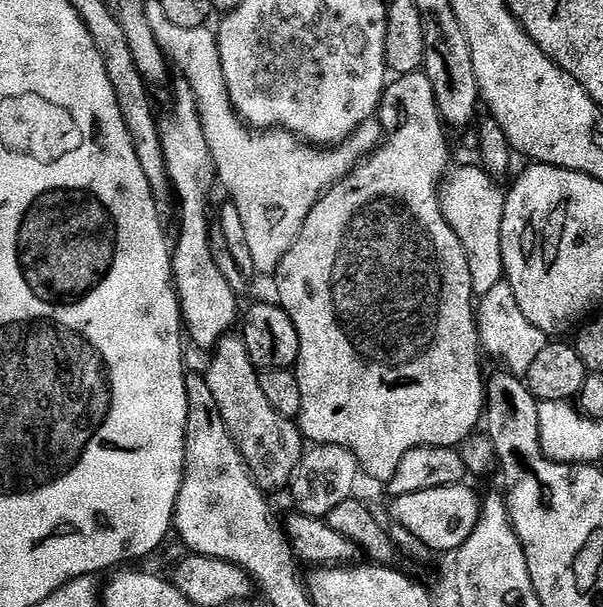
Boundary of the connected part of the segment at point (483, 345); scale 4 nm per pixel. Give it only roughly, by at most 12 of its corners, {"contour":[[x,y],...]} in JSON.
{"contour":[[508,282],[475,309],[480,348],[524,375],[549,337],[523,317]]}

